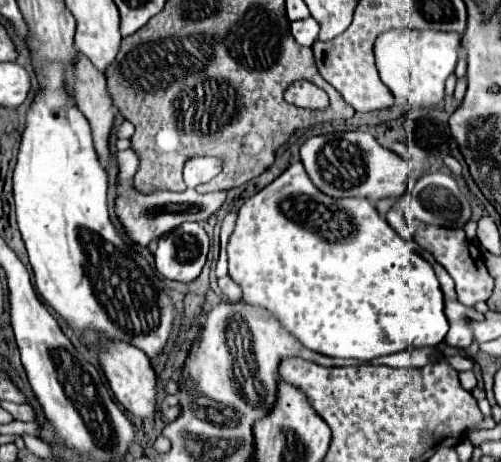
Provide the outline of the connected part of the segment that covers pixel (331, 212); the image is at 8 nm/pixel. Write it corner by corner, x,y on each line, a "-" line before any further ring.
302,163
290,165
278,179
274,179
268,187
264,187
256,195
252,195
240,207
236,229
234,229
234,233
230,235
230,241
228,241
228,269
230,269
230,277
242,287
246,303
268,309
308,349
330,355
330,357
354,357
354,359
370,361
374,357
398,353
398,351
404,351
404,349
410,349
410,347
434,347
434,345
442,343
446,333
448,333
448,319
444,315
442,291
440,291
440,283
434,275
432,265
428,261
424,261
418,253
414,253
410,243
406,239
402,239
386,223
386,219
382,219
378,215
374,205
368,203
366,199
354,199
354,197
334,199
334,197
328,197
322,191
318,191
314,187
314,183
310,181
310,177
306,175

